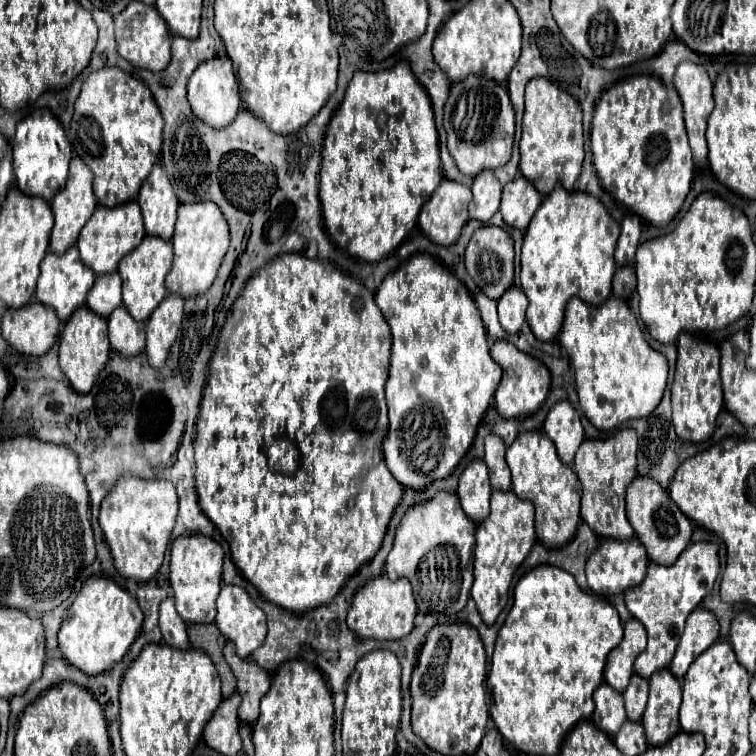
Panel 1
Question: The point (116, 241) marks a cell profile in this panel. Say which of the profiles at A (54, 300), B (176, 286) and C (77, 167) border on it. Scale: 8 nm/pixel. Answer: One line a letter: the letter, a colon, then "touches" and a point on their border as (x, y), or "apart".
A: touches (83, 262)
B: apart
C: touches (85, 224)

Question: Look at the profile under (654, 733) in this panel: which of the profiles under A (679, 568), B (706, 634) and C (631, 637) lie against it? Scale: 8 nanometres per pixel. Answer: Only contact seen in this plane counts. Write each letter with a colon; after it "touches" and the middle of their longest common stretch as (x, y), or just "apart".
A: touches (658, 670)
B: touches (674, 674)
C: apart

